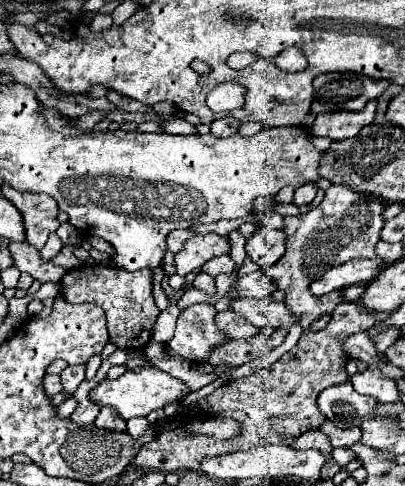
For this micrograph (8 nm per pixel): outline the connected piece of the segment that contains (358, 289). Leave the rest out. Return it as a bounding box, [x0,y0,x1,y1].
[343,285,364,303]

